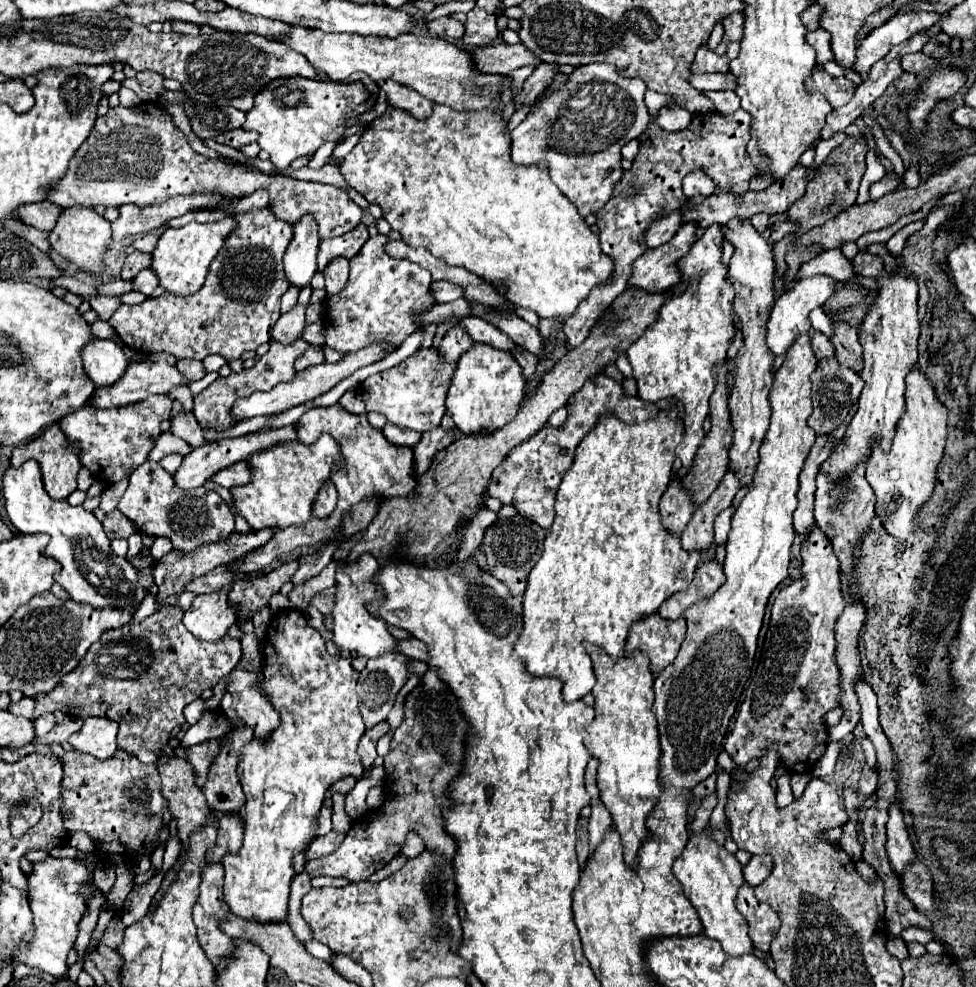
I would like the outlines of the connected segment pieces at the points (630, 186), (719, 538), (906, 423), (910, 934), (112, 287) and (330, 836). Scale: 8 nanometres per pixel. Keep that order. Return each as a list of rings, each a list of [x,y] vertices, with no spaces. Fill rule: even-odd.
[[[740,108],[734,114],[694,114],[692,126],[682,132],[660,130],[652,122],[646,126],[644,134],[640,134],[638,138],[640,150],[632,162],[632,168],[622,174],[622,180],[618,182],[610,202],[606,202],[606,206],[596,212],[600,248],[614,260],[614,272],[612,278],[604,282],[604,286],[596,286],[596,290],[592,290],[592,294],[588,294],[584,302],[580,302],[576,314],[572,314],[568,322],[564,322],[564,334],[568,338],[570,350],[586,340],[590,328],[598,322],[608,302],[612,302],[626,290],[626,284],[632,276],[632,262],[646,250],[646,246],[642,244],[646,228],[654,220],[684,206],[684,202],[688,200],[682,194],[682,180],[686,174],[702,170],[714,180],[719,190],[728,194],[744,194],[748,190],[750,180],[758,176],[758,168],[752,164],[746,152],[752,126],[750,122],[750,114]]]
[[[728,506],[726,510],[722,510],[722,514],[716,516],[716,522],[714,522],[714,532],[716,532],[716,544],[722,544],[726,538],[728,538],[728,532],[730,532],[730,518],[734,514],[734,506]]]
[[[914,364],[906,380],[906,410],[896,424],[890,452],[882,452],[880,446],[876,446],[872,458],[866,462],[866,480],[876,494],[876,514],[882,520],[884,528],[900,540],[908,538],[908,534],[916,526],[916,514],[920,506],[928,502],[934,492],[936,466],[942,460],[948,434],[946,418],[948,410],[938,400],[930,378],[926,378],[924,372],[920,372],[918,364]]]
[[[920,926],[904,928],[900,936],[904,938],[904,942],[920,942],[920,944],[928,944],[928,942],[934,938],[930,930],[924,930],[924,928],[920,928]]]
[[[114,280],[114,282],[106,282],[96,286],[96,292],[100,296],[120,296],[132,290],[132,282],[124,282],[124,280]]]
[[[330,830],[326,836],[320,836],[320,838],[312,840],[312,844],[310,844],[308,852],[306,852],[306,854],[308,854],[306,860],[310,860],[310,858],[320,858],[320,856],[324,856],[324,854],[334,852],[334,848],[342,844],[342,840],[344,840],[344,834],[338,834],[338,832],[334,832],[334,830]]]

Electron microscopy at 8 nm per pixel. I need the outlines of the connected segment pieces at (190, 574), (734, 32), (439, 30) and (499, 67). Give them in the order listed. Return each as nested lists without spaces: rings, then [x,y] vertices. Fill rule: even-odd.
[[[252,530],[248,534],[242,534],[242,532],[232,532],[226,540],[220,540],[220,542],[214,542],[214,544],[206,544],[206,546],[198,546],[196,550],[192,552],[180,552],[180,550],[170,550],[168,554],[164,554],[160,560],[156,560],[156,566],[152,568],[152,576],[154,576],[154,582],[156,586],[160,588],[158,592],[158,600],[166,600],[170,594],[182,594],[182,588],[186,582],[190,582],[192,578],[196,576],[202,576],[210,570],[214,570],[216,566],[222,566],[222,564],[230,564],[234,562],[236,558],[240,558],[242,554],[248,554],[260,546],[264,546],[270,538],[272,538],[274,530]]]
[[[736,12],[736,14],[730,14],[728,18],[724,18],[724,40],[722,44],[716,48],[716,54],[726,54],[726,46],[728,42],[732,40],[742,40],[742,28],[744,28],[744,14],[742,12]]]
[[[442,16],[442,18],[428,22],[428,30],[436,36],[450,36],[450,38],[462,38],[464,36],[464,24],[454,20],[452,16]]]
[[[490,44],[472,50],[472,62],[484,70],[484,74],[510,74],[516,68],[522,68],[526,64],[540,64],[540,58],[536,58],[526,46],[522,44]]]

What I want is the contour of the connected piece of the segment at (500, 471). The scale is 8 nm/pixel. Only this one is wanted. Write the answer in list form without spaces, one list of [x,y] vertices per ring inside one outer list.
[[[604,372],[592,376],[576,394],[570,396],[568,404],[568,420],[562,428],[546,426],[538,430],[528,442],[516,446],[504,462],[494,470],[492,482],[488,486],[488,494],[500,498],[504,504],[512,504],[522,516],[536,522],[542,528],[550,528],[554,522],[554,498],[556,490],[562,482],[564,472],[570,468],[574,450],[580,440],[594,428],[598,418],[604,412],[614,412],[624,422],[646,422],[658,414],[658,408],[650,402],[644,402],[638,396],[626,396],[622,384],[608,378]]]

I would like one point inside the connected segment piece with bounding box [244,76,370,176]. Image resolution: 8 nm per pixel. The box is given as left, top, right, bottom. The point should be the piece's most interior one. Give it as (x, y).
(293, 116)

